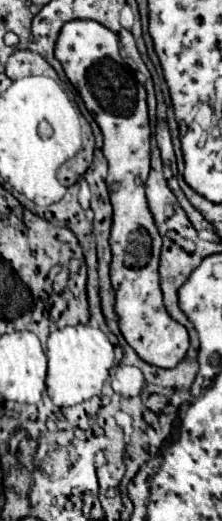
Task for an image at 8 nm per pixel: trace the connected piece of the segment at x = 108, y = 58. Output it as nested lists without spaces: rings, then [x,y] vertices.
[[[71,20],[63,24],[55,44],[55,58],[63,64],[69,82],[79,90],[105,138],[106,184],[115,210],[109,244],[113,252],[111,284],[117,300],[115,312],[119,316],[119,330],[127,344],[147,364],[157,368],[175,368],[189,350],[189,334],[185,326],[167,314],[159,288],[157,268],[163,242],[145,196],[151,140],[145,88],[135,80],[133,72],[121,58],[117,34],[95,20]]]

